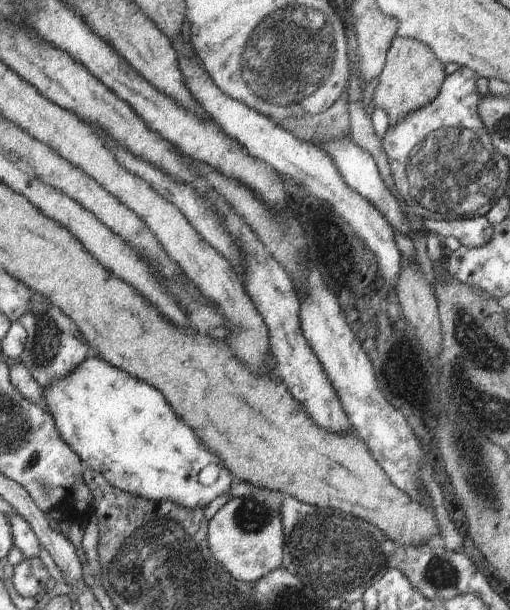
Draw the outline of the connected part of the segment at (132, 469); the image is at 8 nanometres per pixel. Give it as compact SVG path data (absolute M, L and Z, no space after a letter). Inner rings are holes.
M97 356L84 358L70 373L52 378L42 389L47 411L54 420L59 436L86 467L101 473L110 485L135 496L156 501L170 500L190 509L204 509L219 495L229 495L234 477L226 471L226 467L218 465L220 459L202 447L194 431L172 413L164 397L148 383L134 379L126 371L104 363ZM212 463L218 465L220 473L214 483L202 485L198 482L198 473Z

